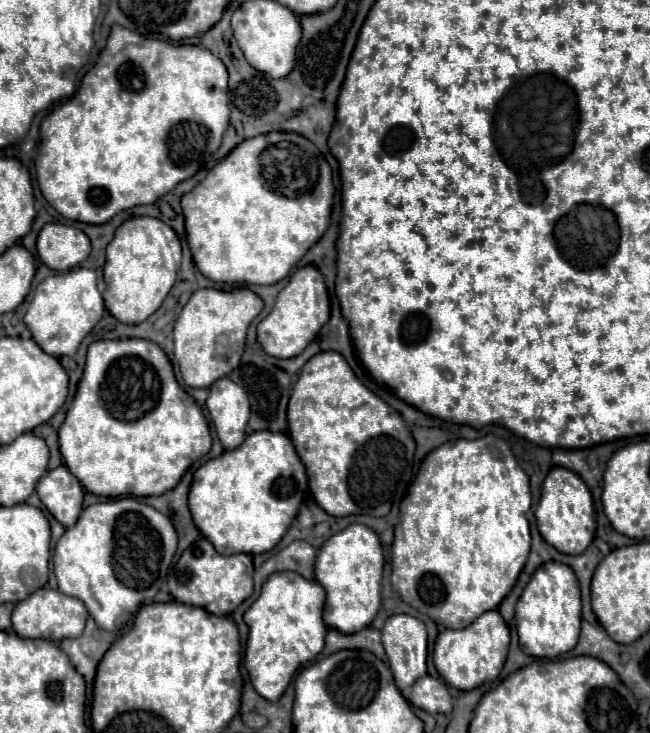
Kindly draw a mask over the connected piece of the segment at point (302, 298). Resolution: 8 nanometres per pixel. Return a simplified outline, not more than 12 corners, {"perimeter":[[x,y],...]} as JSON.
{"perimeter":[[316,266],[298,268],[258,324],[274,358],[318,336],[330,302]]}

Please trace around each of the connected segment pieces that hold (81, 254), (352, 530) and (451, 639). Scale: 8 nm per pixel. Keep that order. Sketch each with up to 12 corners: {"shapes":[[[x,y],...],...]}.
{"shapes":[[[46,224],[38,256],[58,272],[82,264],[88,236],[66,224]],[[350,524],[316,556],[324,622],[360,632],[380,608],[384,552]],[[498,610],[434,644],[442,680],[474,690],[500,676],[510,628]]]}

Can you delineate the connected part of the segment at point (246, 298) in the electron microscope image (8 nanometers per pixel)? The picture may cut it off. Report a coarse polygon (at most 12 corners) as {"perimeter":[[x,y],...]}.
{"perimeter":[[196,290],[174,324],[186,386],[210,388],[242,358],[262,300]]}

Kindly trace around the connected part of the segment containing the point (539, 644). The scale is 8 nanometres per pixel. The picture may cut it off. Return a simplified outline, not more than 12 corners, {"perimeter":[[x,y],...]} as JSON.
{"perimeter":[[542,564],[516,604],[524,654],[556,658],[580,634],[570,566]]}

